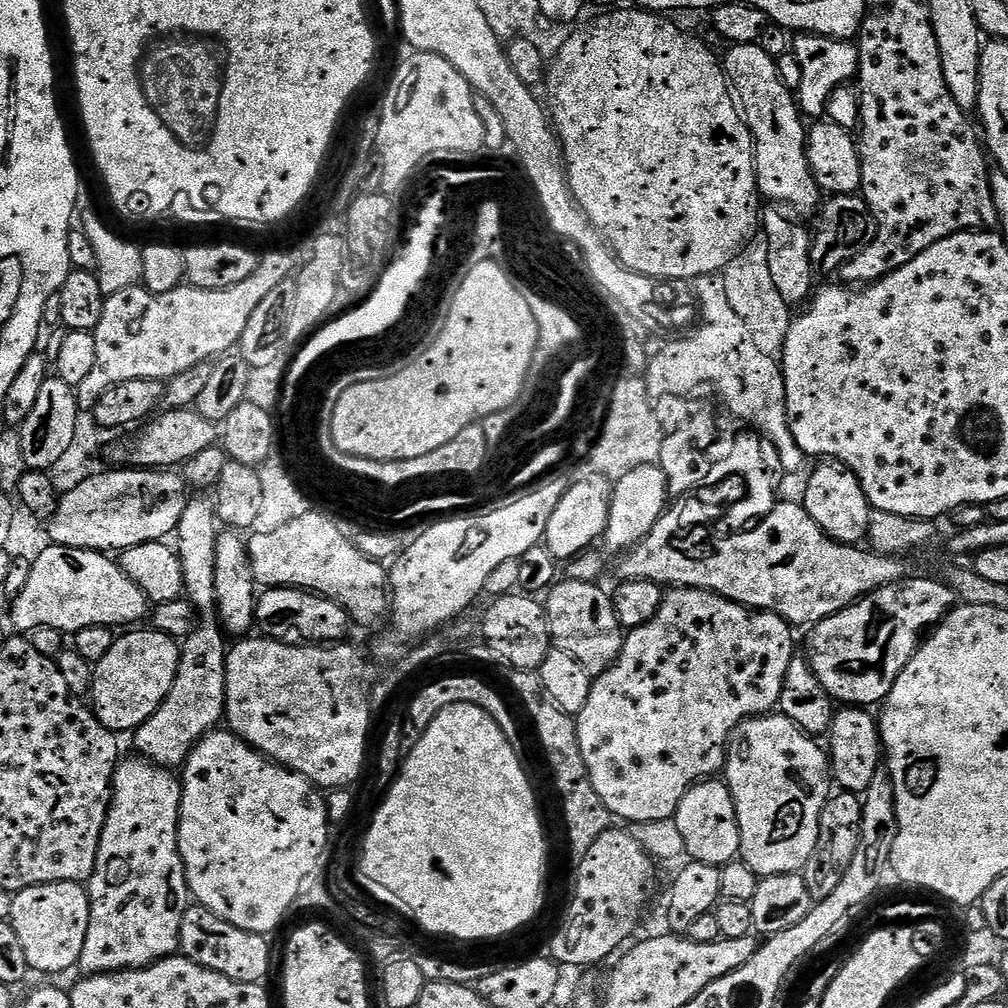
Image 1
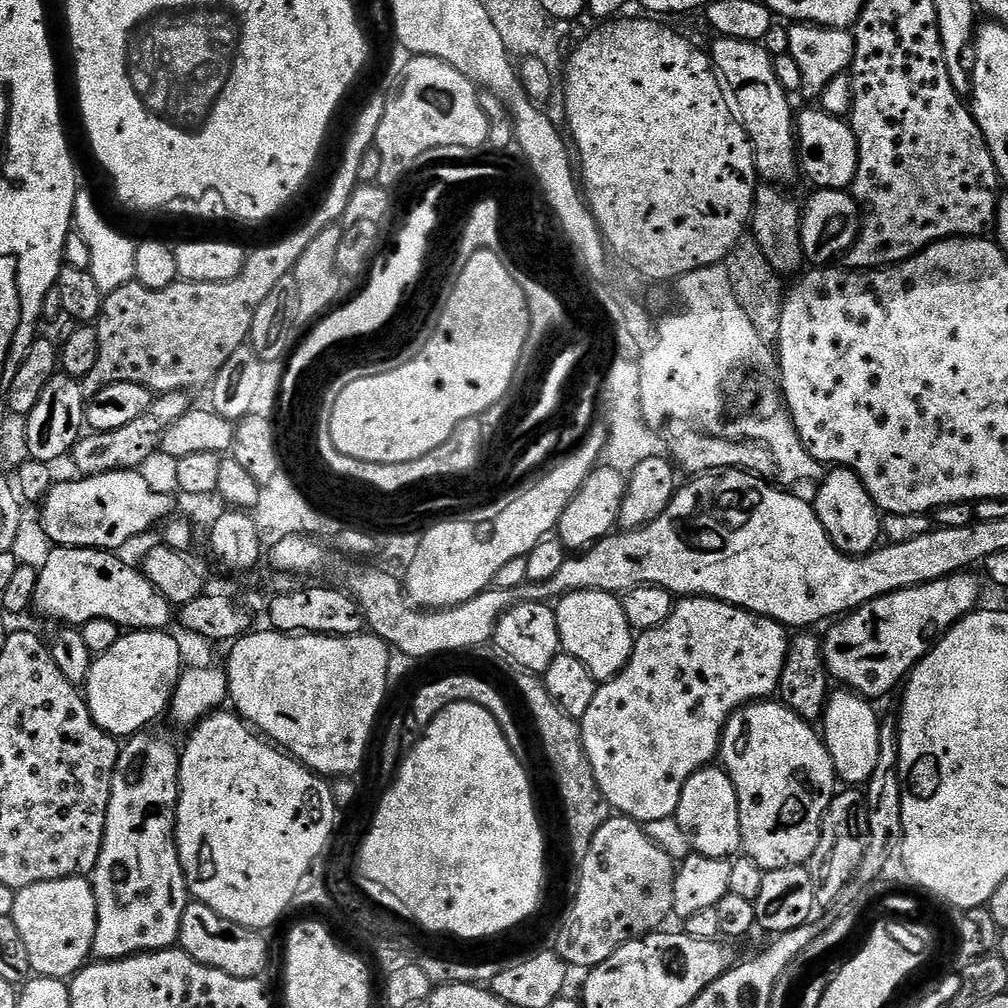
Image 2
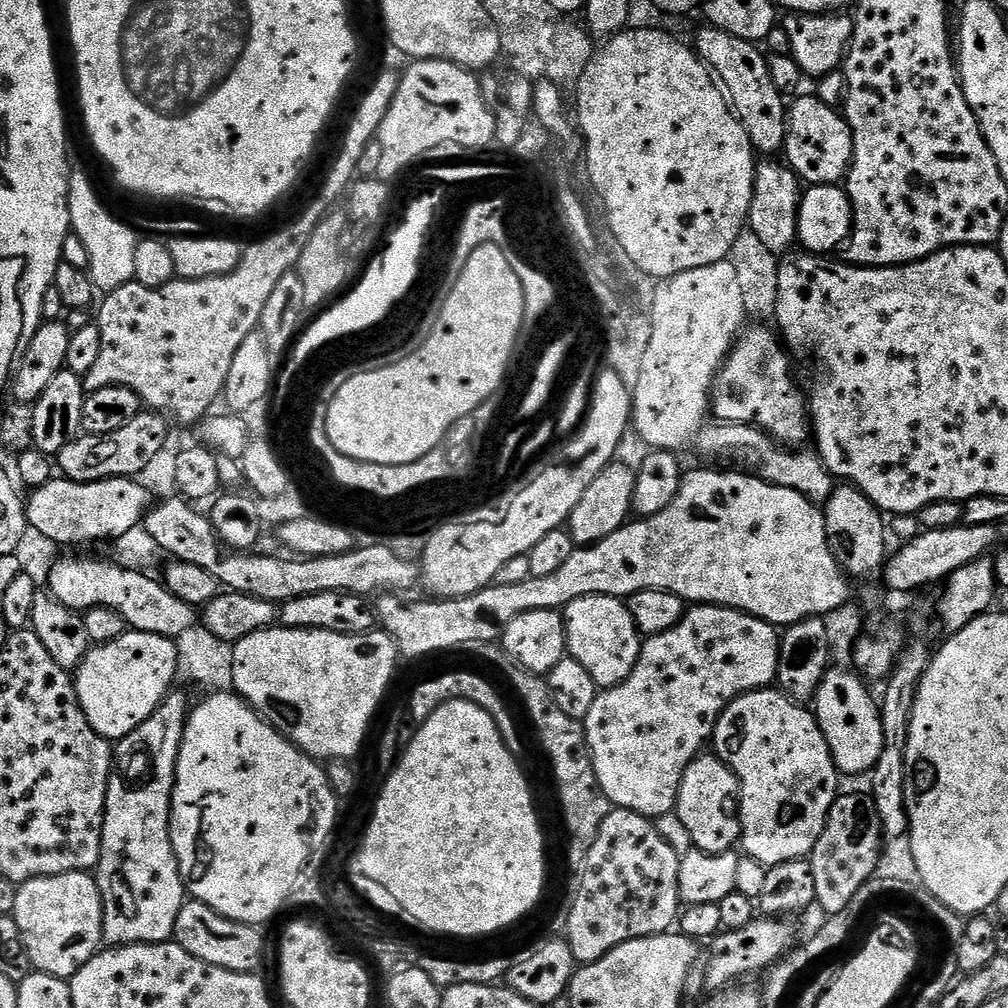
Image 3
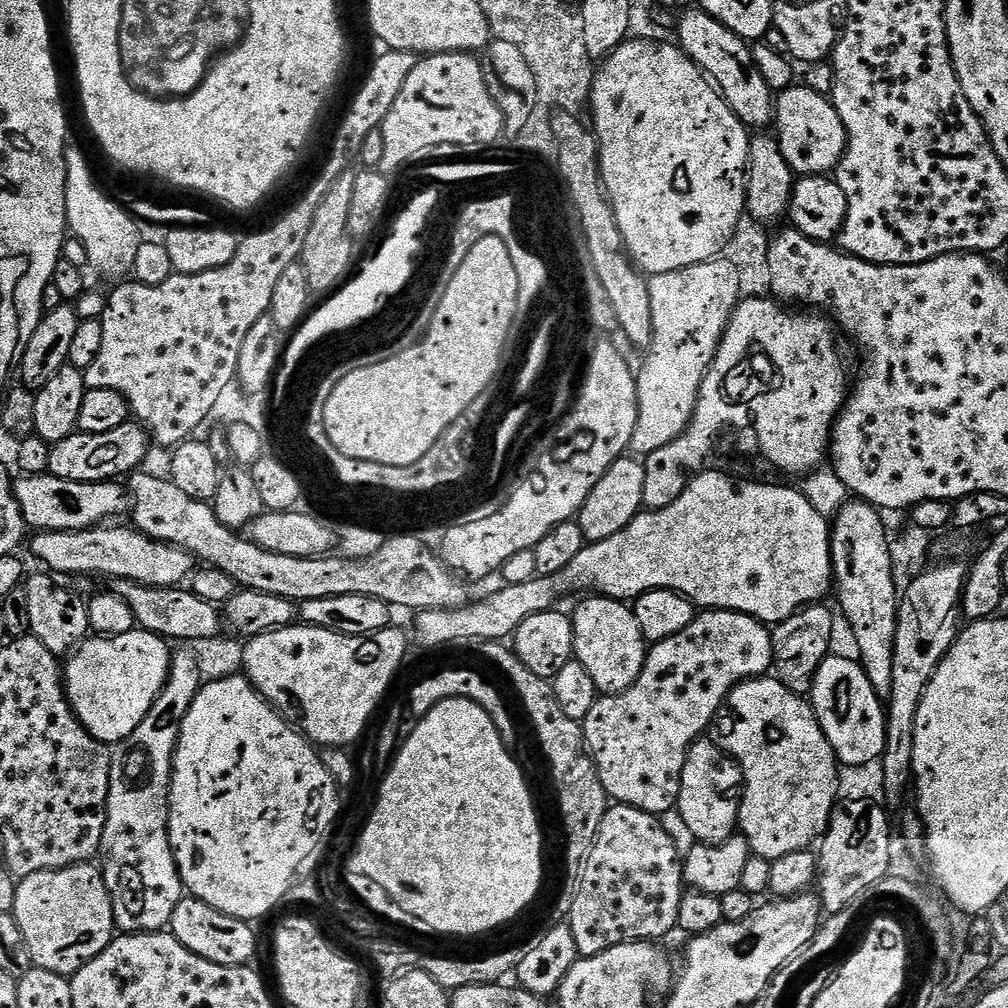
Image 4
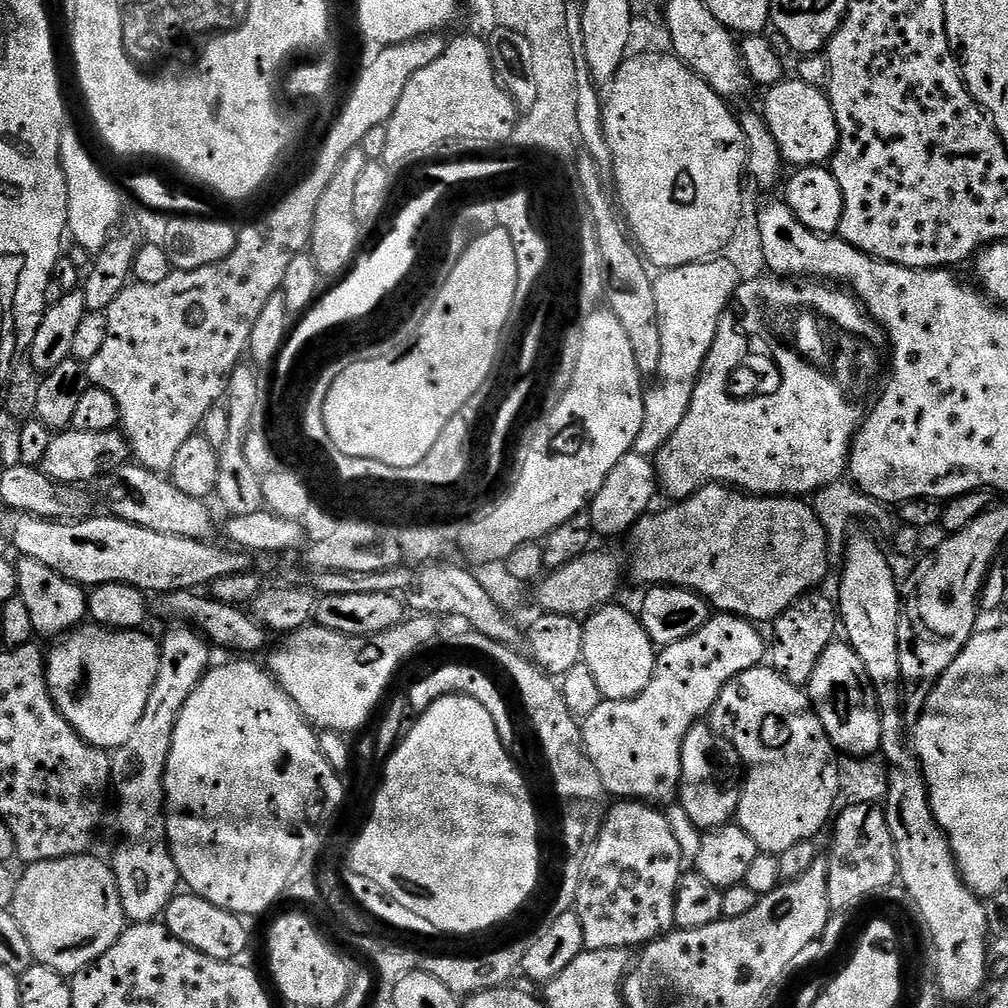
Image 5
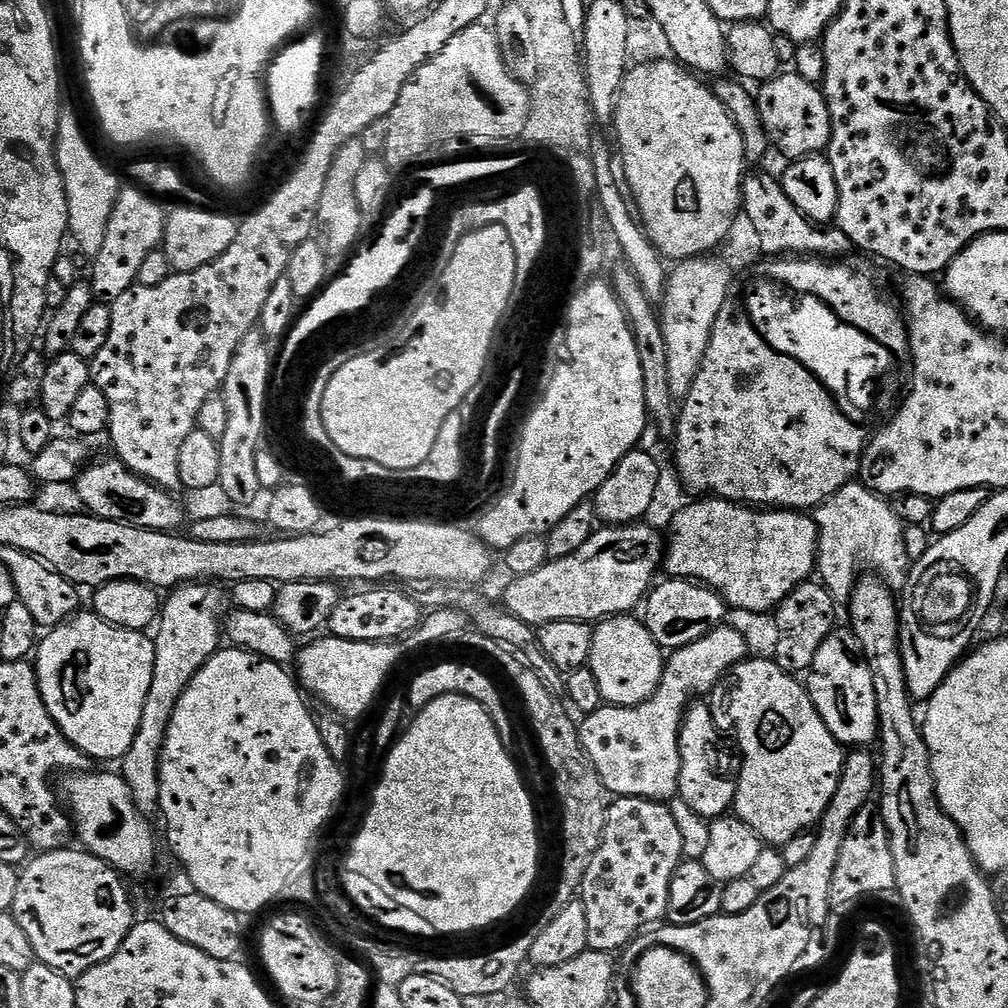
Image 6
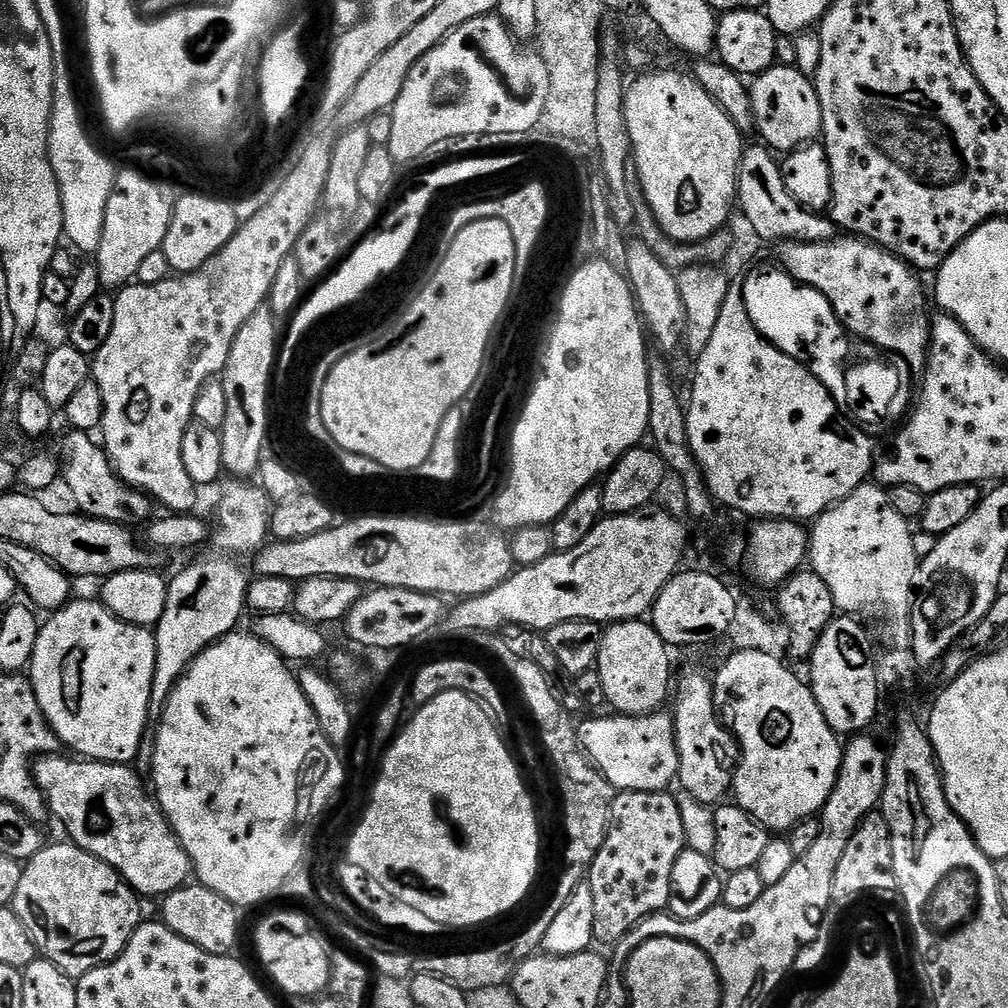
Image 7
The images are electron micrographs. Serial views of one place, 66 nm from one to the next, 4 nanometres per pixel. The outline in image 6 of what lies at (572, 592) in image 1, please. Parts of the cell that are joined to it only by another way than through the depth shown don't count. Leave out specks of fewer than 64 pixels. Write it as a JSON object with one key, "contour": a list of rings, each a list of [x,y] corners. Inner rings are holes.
{"contour":[[[635,615],[609,616],[597,623],[592,630],[590,658],[586,667],[598,681],[604,704],[629,708],[646,702],[658,688],[664,673],[665,653],[658,642],[646,630],[643,619]]]}

